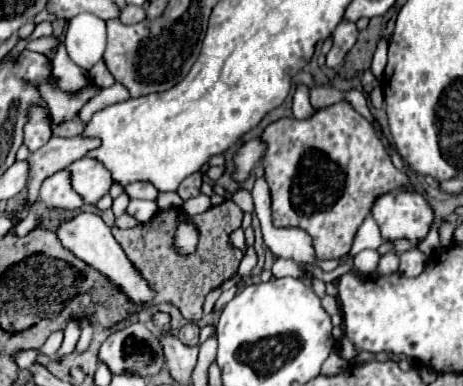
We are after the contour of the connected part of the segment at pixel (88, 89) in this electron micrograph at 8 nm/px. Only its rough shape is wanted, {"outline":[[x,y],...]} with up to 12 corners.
{"outline":[[57,84],[41,86],[53,122],[75,118],[83,104],[101,92],[95,84],[75,94]]}

